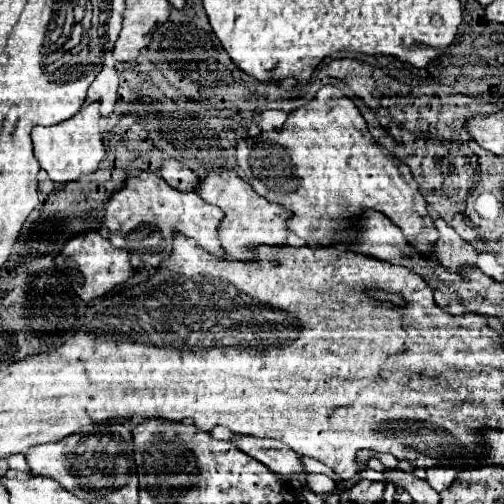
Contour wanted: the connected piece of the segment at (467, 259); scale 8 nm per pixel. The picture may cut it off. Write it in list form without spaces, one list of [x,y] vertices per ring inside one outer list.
[[[435,218],[435,228],[441,232],[439,242],[435,244],[435,258],[451,272],[461,272],[461,266],[477,264],[477,250],[465,242],[443,218]]]

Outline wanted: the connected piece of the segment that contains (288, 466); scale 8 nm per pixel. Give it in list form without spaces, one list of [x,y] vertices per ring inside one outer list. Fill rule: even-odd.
[[[237,436],[233,444],[241,450],[265,464],[271,472],[277,474],[305,474],[301,456],[289,450],[283,442],[271,438],[255,438],[255,436]]]

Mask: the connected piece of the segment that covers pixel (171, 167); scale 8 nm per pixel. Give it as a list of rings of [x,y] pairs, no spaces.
[[[165,160],[163,168],[157,170],[157,174],[161,178],[165,178],[175,190],[185,190],[185,192],[197,190],[197,176],[195,176],[195,172],[189,170],[187,166],[183,166],[177,160]]]

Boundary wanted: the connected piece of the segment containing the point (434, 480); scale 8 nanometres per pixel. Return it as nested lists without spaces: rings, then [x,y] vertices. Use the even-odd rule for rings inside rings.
[[[429,468],[427,470],[427,482],[433,486],[437,492],[445,490],[451,486],[455,476],[461,472],[461,468]]]

